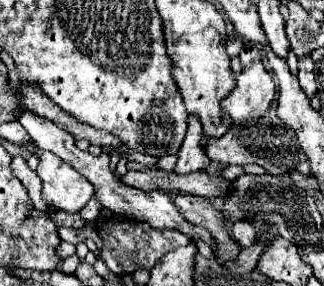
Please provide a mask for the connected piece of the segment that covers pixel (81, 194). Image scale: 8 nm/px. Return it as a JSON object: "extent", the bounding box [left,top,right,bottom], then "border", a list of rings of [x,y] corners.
{"extent":[37,152,93,214],"border":[[[53,152],[39,154],[37,174],[43,180],[43,200],[55,210],[77,214],[93,196],[93,184]]]}

